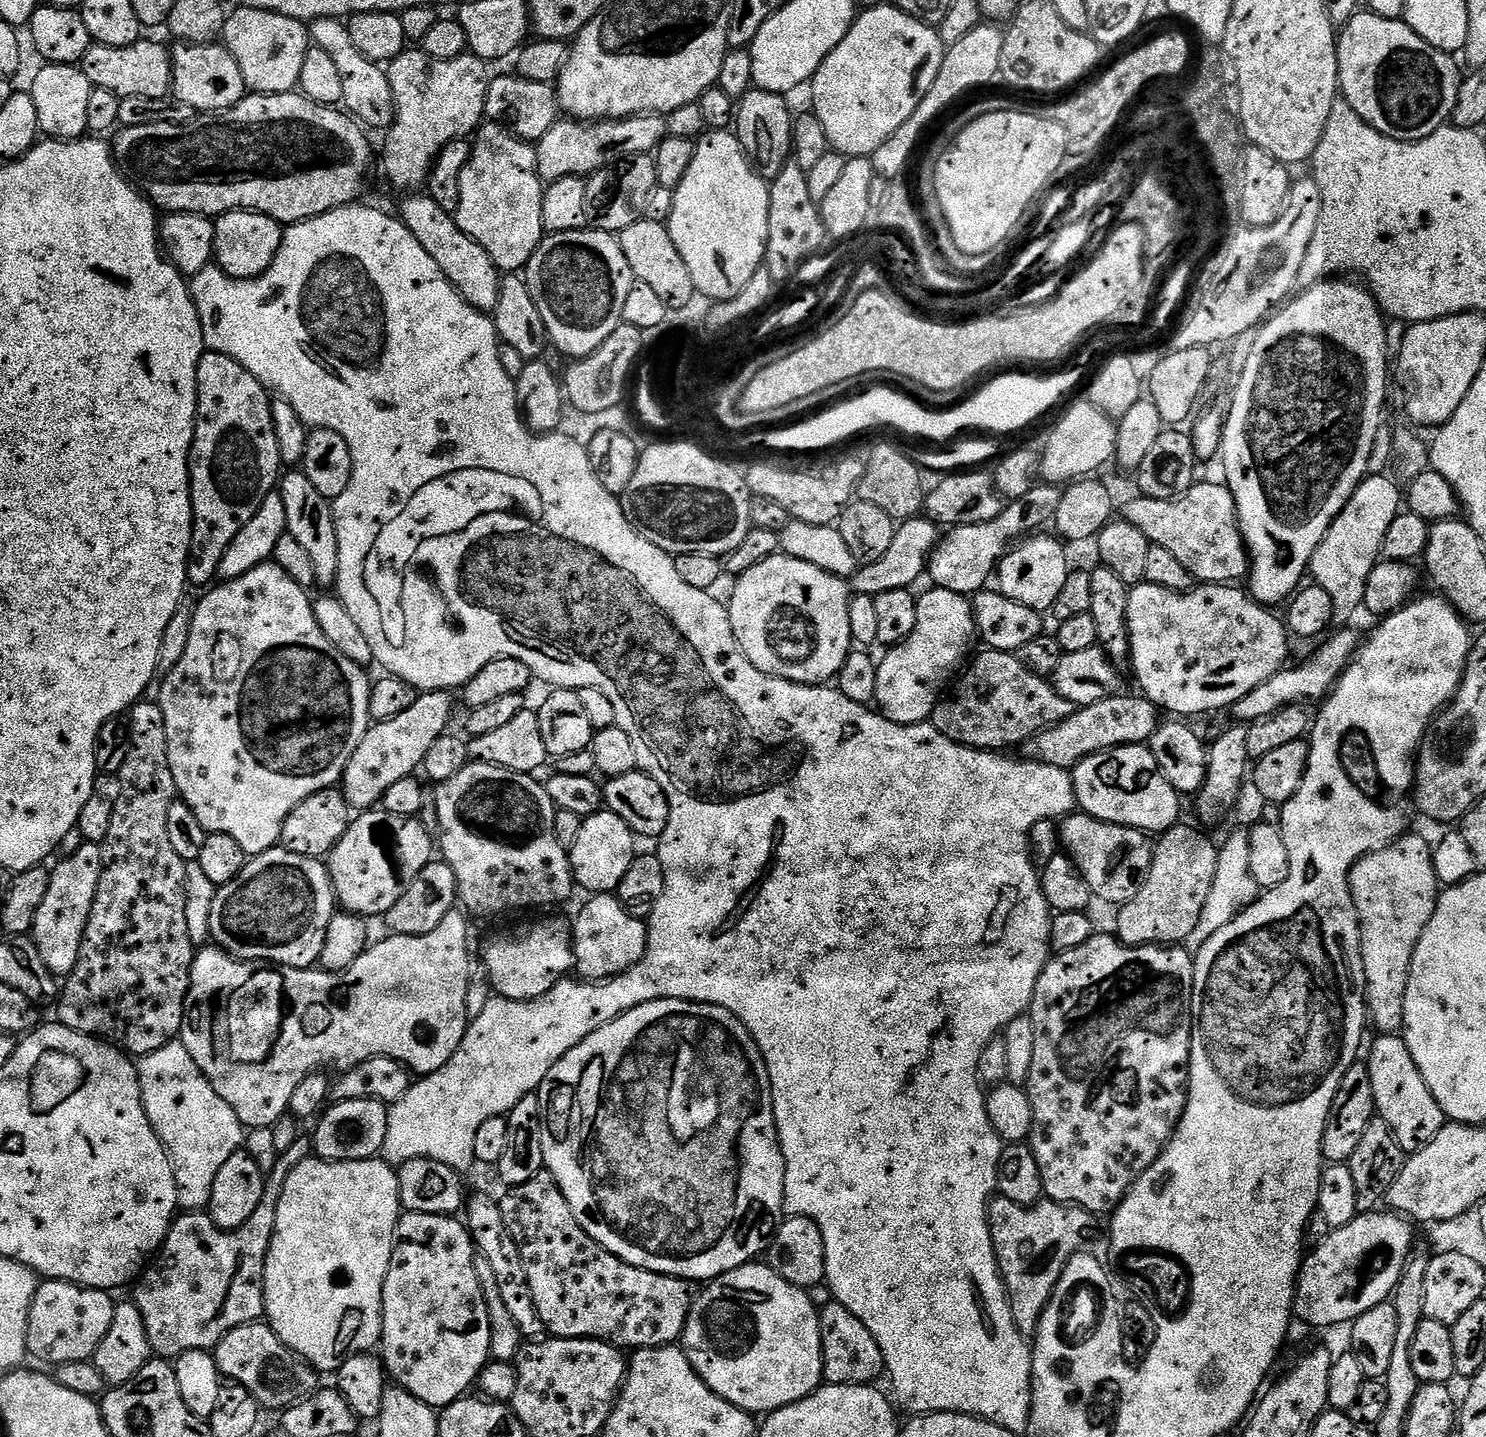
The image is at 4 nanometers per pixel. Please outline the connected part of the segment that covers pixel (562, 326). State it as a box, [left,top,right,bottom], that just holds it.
[526,226,634,358]

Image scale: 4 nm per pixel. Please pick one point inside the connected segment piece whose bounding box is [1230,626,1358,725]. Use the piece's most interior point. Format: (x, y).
(1314, 680)

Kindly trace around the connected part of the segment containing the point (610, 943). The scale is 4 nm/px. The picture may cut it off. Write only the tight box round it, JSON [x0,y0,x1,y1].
[571,894,648,982]

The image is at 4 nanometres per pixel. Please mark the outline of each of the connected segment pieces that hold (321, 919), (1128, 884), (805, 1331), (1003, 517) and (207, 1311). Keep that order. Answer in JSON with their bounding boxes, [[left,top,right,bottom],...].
[[209,846,337,968],[1059,810,1154,906],[682,1262,824,1414],[926,482,1064,597],[134,1134,313,1358]]

